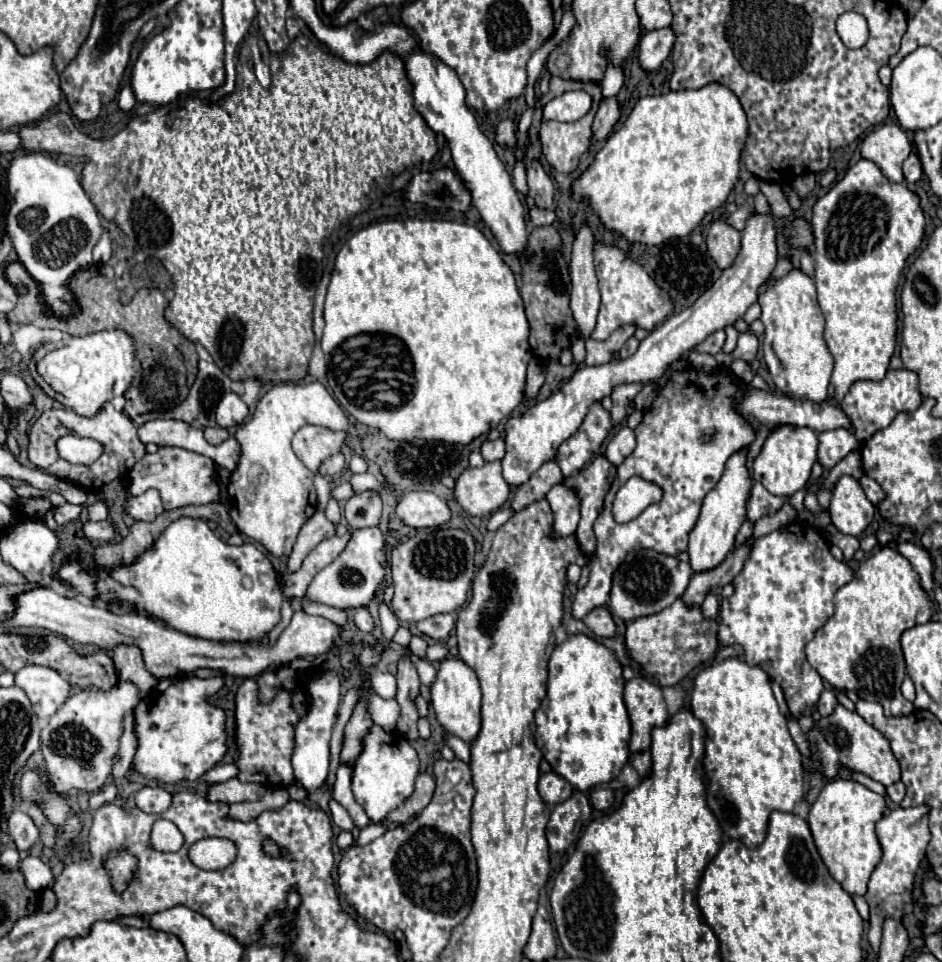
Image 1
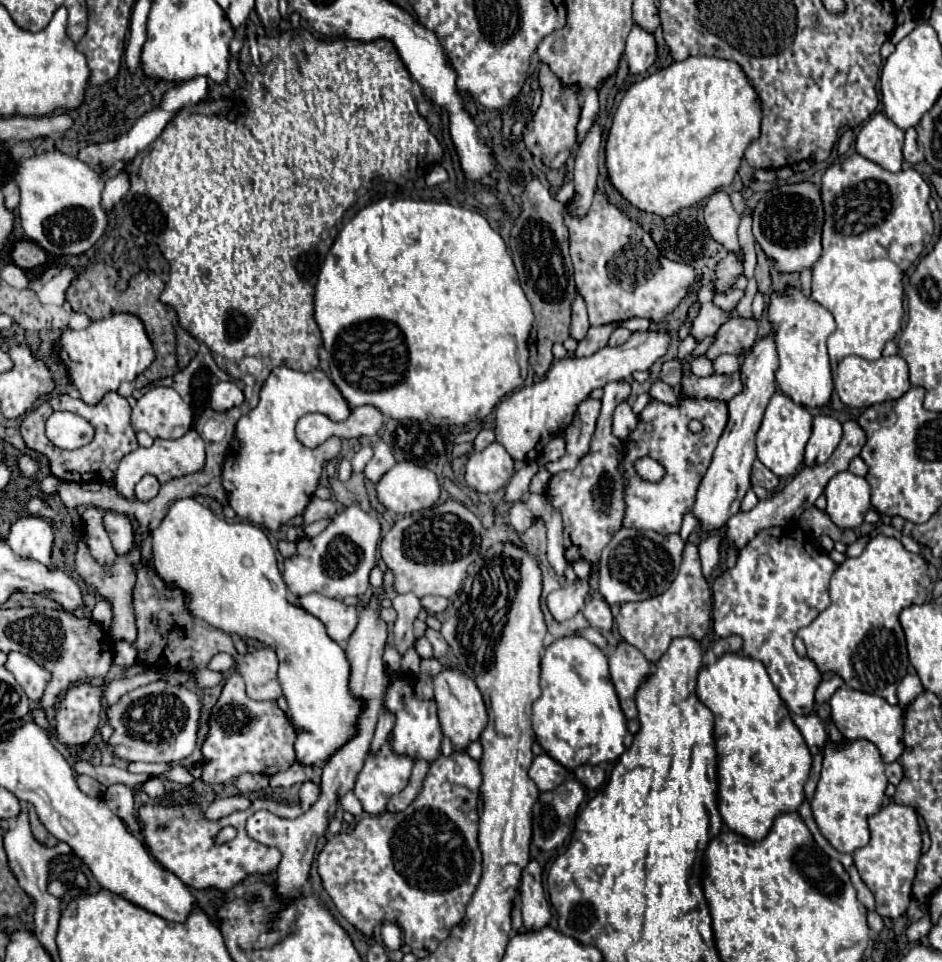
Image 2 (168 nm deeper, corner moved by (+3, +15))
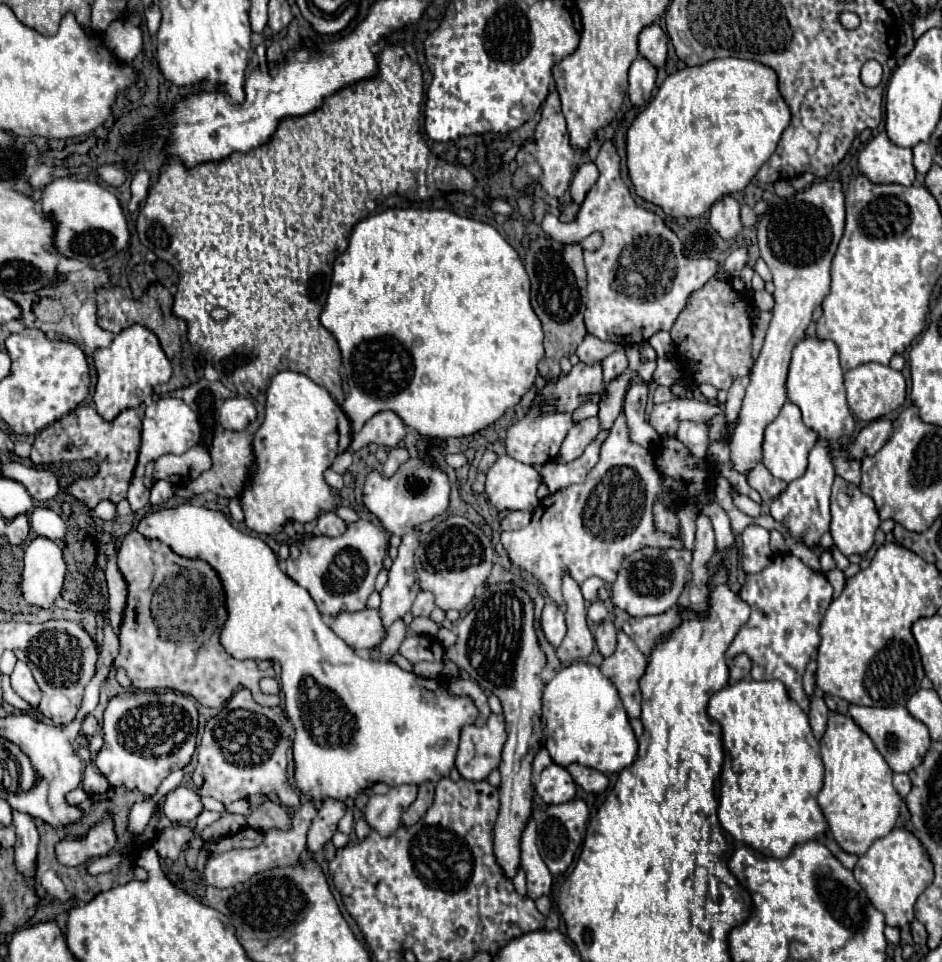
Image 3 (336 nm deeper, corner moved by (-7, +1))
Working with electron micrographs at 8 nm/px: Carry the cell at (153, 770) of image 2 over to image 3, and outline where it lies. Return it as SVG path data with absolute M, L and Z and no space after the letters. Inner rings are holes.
M85 773L85 779L83 779L83 789L85 793L89 795L95 795L95 793L105 793L109 789L109 783L103 775L87 775Z

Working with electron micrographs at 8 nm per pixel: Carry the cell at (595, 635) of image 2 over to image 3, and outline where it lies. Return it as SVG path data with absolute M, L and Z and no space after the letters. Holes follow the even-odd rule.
M567 575L563 579L563 597L567 603L567 613L565 613L567 635L563 643L557 647L557 657L563 665L569 665L577 659L587 659L595 647L595 639L585 623L585 605L583 605L581 589Z

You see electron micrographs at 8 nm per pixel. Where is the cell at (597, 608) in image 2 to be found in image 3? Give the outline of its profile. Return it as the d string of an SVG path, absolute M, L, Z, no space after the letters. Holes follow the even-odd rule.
M609 621L599 623L599 627L595 631L595 645L603 657L613 655L615 645L617 645L617 629L613 623L609 623Z

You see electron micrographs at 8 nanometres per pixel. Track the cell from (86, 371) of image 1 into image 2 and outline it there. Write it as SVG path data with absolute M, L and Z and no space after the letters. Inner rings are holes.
M117 313L107 319L93 321L87 329L81 331L67 329L56 345L59 361L68 367L69 379L87 405L99 403L105 393L117 391L123 381L133 381L155 359L151 341L145 333L141 319L129 313Z

